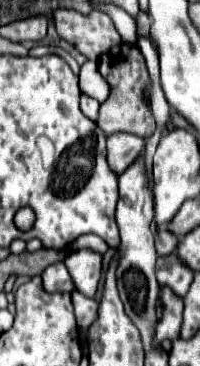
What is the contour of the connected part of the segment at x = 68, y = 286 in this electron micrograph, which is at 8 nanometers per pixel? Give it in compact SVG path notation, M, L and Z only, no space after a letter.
M53 263L49 265L43 273L41 273L41 279L43 279L43 289L49 291L49 293L55 293L55 291L73 291L73 279L69 277L69 271L65 269L63 263Z

